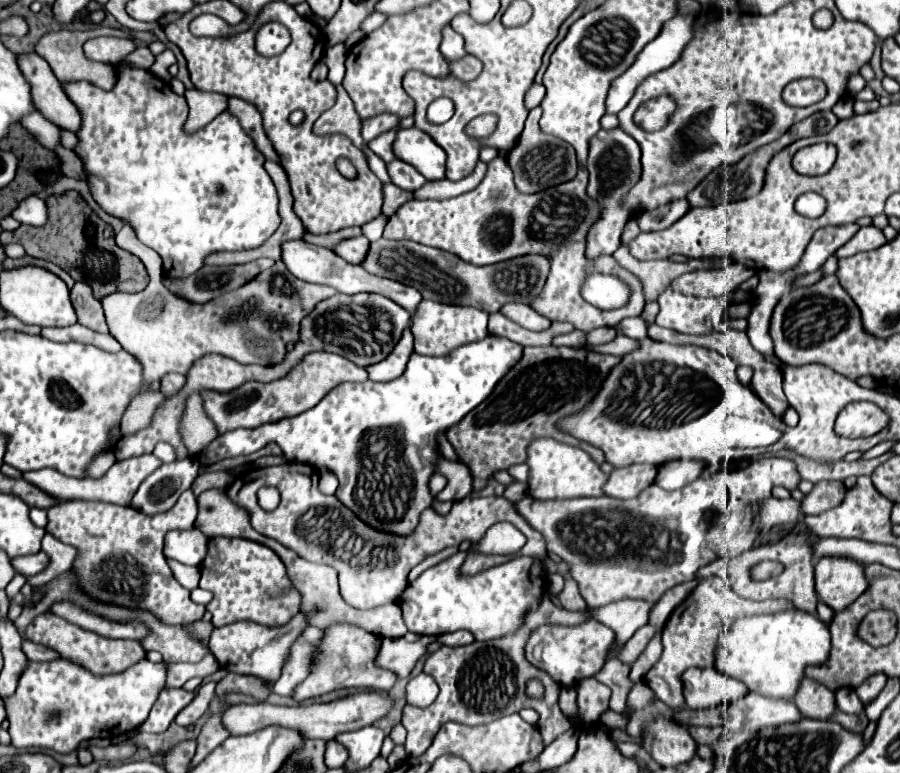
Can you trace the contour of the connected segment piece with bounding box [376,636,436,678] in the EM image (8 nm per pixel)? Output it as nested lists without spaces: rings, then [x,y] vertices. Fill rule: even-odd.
[[[424,636],[424,638],[420,638],[418,642],[412,642],[412,644],[406,642],[404,638],[400,638],[400,640],[382,640],[376,664],[380,668],[392,670],[398,678],[406,678],[412,672],[416,660],[422,654],[426,654],[426,646],[434,640],[436,638],[432,638],[432,636]]]

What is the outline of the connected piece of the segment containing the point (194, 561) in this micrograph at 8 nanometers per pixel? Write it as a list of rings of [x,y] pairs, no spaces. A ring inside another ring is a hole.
[[[194,528],[194,532],[172,530],[166,536],[164,554],[166,558],[174,558],[188,566],[200,566],[208,554],[208,536]]]

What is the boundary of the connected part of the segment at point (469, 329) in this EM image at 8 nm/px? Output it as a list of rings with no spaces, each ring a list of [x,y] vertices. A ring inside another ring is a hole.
[[[422,300],[412,314],[412,334],[414,350],[418,354],[429,356],[446,356],[464,344],[484,340],[488,336],[488,314],[470,306],[440,304],[434,300]]]

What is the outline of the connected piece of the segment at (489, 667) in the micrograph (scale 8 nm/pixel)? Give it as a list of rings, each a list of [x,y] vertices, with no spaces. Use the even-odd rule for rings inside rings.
[[[542,600],[540,608],[536,612],[532,612],[532,616],[528,616],[528,624],[524,624],[524,628],[520,632],[516,632],[516,636],[504,636],[504,638],[486,640],[486,642],[472,642],[468,646],[458,646],[458,648],[440,646],[436,652],[432,652],[424,662],[424,672],[430,674],[438,682],[440,694],[426,708],[418,708],[412,704],[404,706],[402,724],[408,730],[408,738],[404,744],[406,754],[422,756],[422,752],[426,752],[426,748],[432,744],[440,726],[450,720],[456,720],[462,724],[472,724],[472,726],[488,724],[500,716],[508,716],[510,712],[518,712],[522,708],[534,708],[540,714],[540,724],[544,726],[544,746],[548,746],[560,734],[570,730],[572,722],[558,708],[560,686],[550,678],[550,674],[532,666],[526,660],[524,648],[526,648],[526,642],[528,642],[532,630],[536,630],[538,626],[542,626],[542,624],[578,626],[582,622],[592,620],[590,612],[592,612],[592,608],[588,608],[584,612],[560,610],[552,604],[552,600]],[[528,678],[542,680],[542,684],[546,686],[544,700],[530,700],[526,696],[524,690],[526,690]]]

